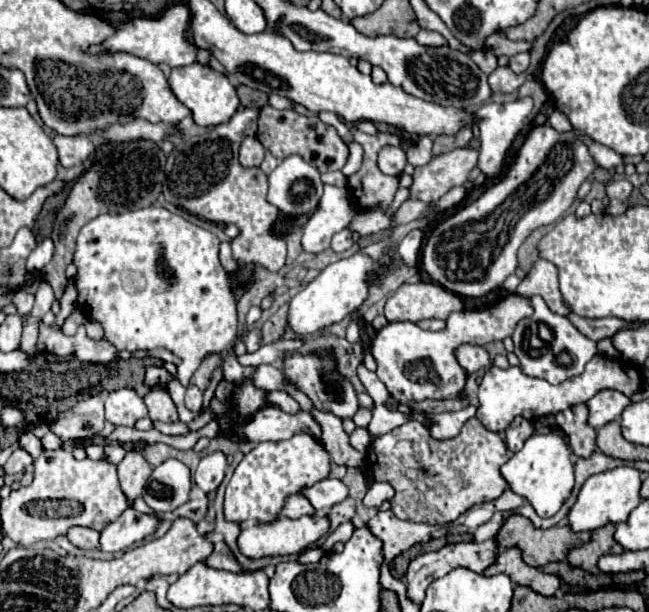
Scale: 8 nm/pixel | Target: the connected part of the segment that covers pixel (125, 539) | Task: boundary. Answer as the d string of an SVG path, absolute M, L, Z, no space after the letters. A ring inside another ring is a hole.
M128 507L114 523L110 523L100 537L102 551L122 551L136 541L152 535L158 529L160 517L154 513L138 513L136 509Z

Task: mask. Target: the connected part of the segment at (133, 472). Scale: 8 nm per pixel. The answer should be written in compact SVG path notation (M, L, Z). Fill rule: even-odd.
M130 449L126 453L126 457L116 465L116 469L118 469L122 491L128 497L128 501L134 501L136 497L140 497L142 489L144 489L144 483L152 473L152 467L144 459L144 455L140 451Z

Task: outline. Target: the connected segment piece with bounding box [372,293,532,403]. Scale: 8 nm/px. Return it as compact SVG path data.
M510 293L484 309L462 309L450 313L446 327L442 331L424 331L410 321L388 323L378 331L372 343L372 355L378 363L376 375L386 385L392 399L398 403L424 401L424 399L454 399L460 397L466 385L466 371L460 369L456 361L456 349L464 343L486 345L492 341L502 341L512 335L520 319L532 315L532 303L528 297Z

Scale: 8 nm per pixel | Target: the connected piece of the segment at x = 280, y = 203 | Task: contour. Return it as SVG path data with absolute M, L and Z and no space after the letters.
M286 157L268 175L268 201L282 215L302 217L316 209L322 193L322 181L316 167L302 157Z

